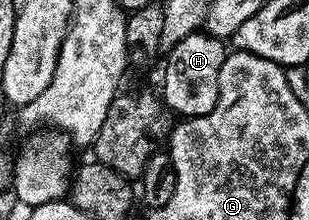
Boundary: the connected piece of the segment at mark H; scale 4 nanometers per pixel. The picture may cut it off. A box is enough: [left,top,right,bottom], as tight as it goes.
[161,30,229,117]

